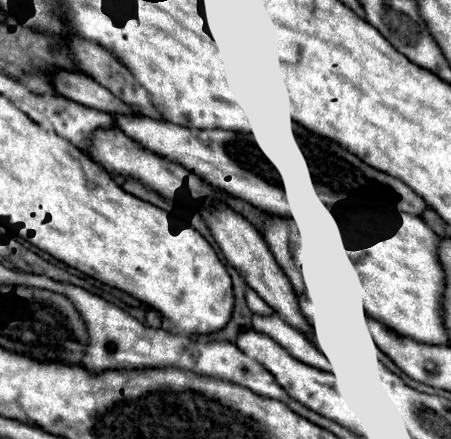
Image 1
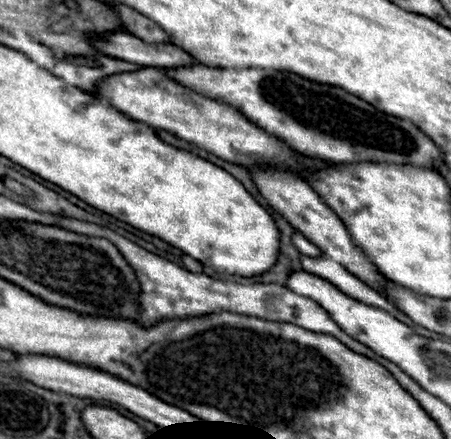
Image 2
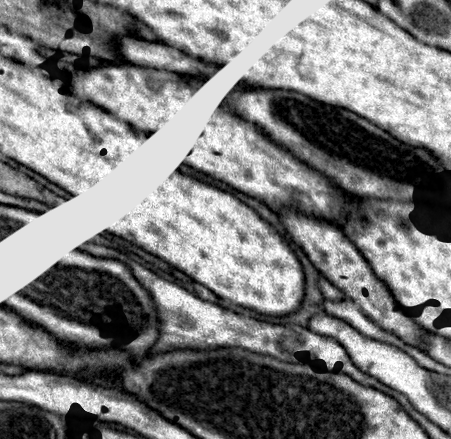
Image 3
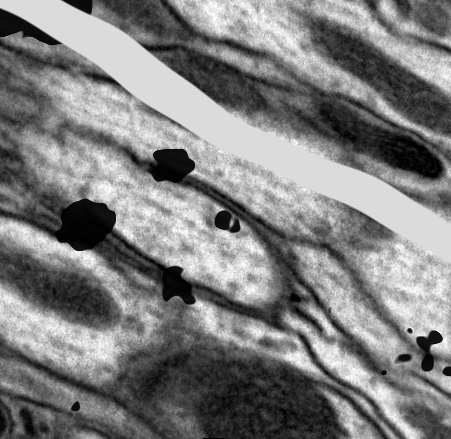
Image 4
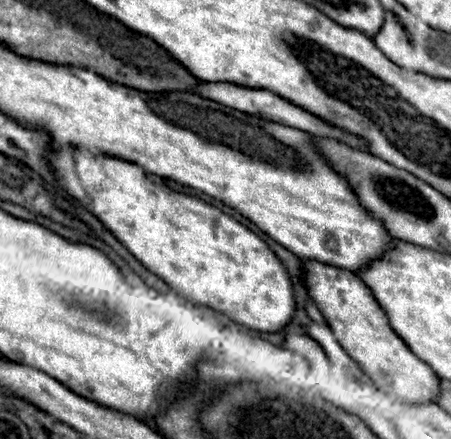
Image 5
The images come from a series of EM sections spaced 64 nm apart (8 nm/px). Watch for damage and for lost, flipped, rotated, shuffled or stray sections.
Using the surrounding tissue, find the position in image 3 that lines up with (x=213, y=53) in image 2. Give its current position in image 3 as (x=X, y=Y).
(x=211, y=58)

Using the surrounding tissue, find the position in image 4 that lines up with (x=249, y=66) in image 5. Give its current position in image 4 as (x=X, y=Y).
(x=254, y=28)

